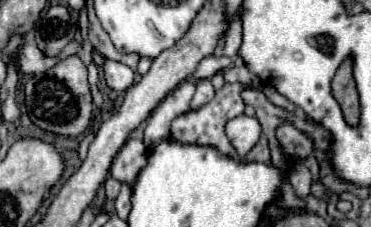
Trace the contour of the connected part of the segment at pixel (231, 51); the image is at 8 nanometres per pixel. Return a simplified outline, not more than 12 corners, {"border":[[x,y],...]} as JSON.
{"border":[[235,19],[214,55],[237,55],[243,39],[241,21]]}

